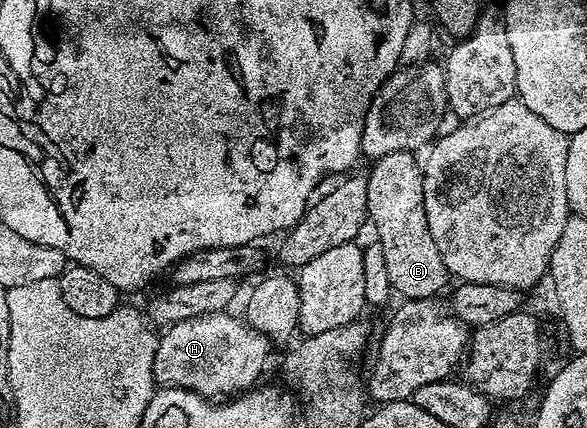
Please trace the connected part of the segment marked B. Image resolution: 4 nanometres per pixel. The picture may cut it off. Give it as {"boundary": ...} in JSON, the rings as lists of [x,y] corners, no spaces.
{"boundary":[[[414,151],[391,152],[388,156],[376,159],[371,174],[367,176],[367,210],[371,226],[377,232],[377,242],[385,255],[385,268],[388,269],[392,289],[404,299],[425,299],[439,296],[451,281],[451,275],[440,249],[428,226],[426,202],[424,200],[424,174],[418,155]]]}

